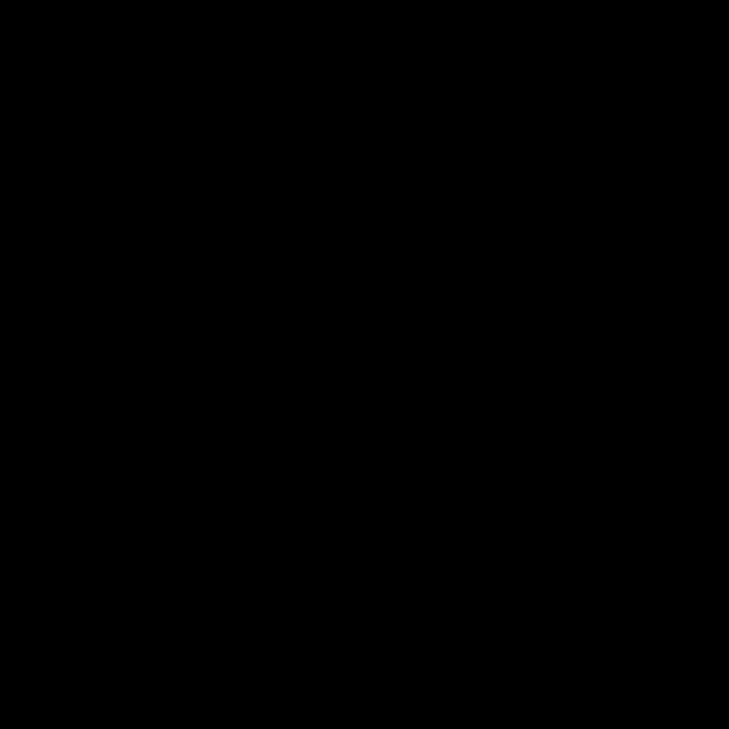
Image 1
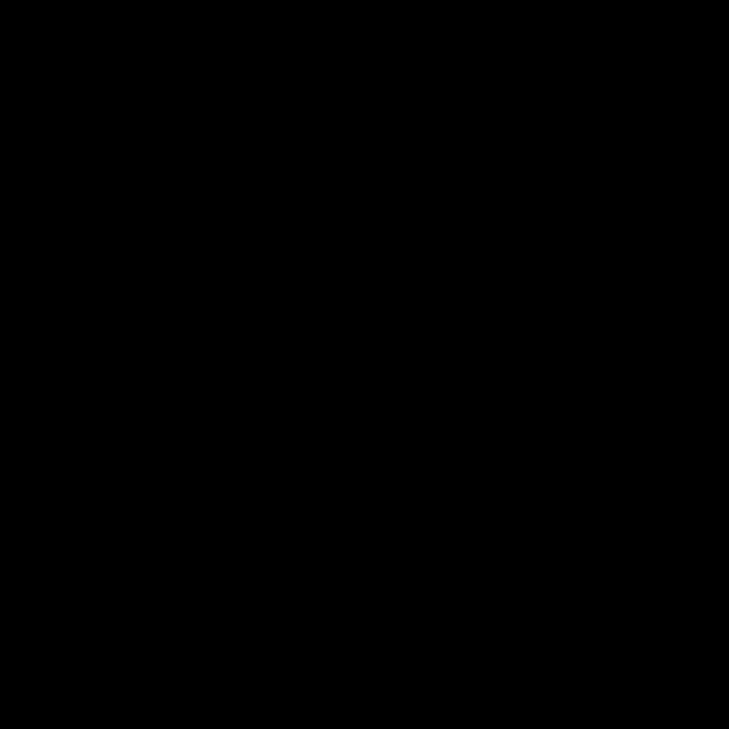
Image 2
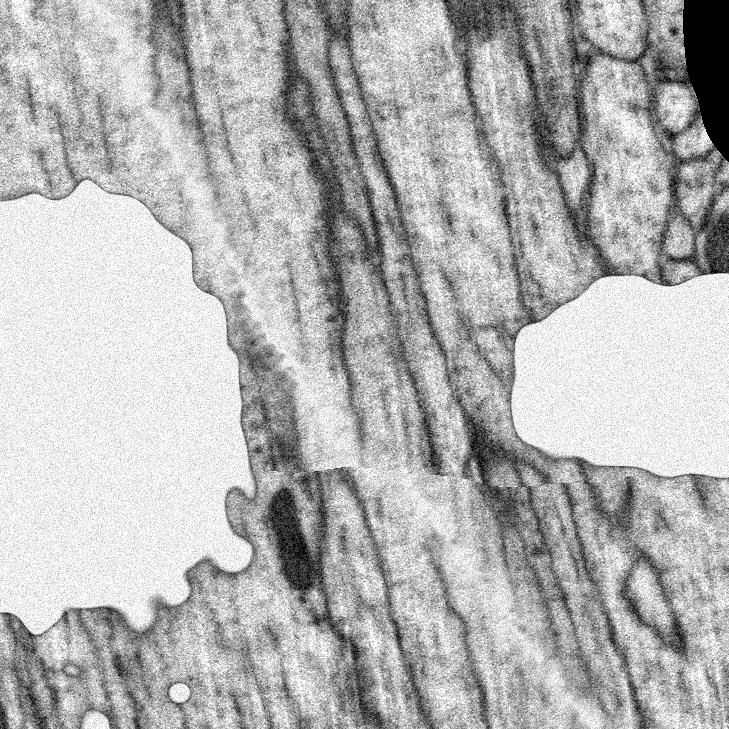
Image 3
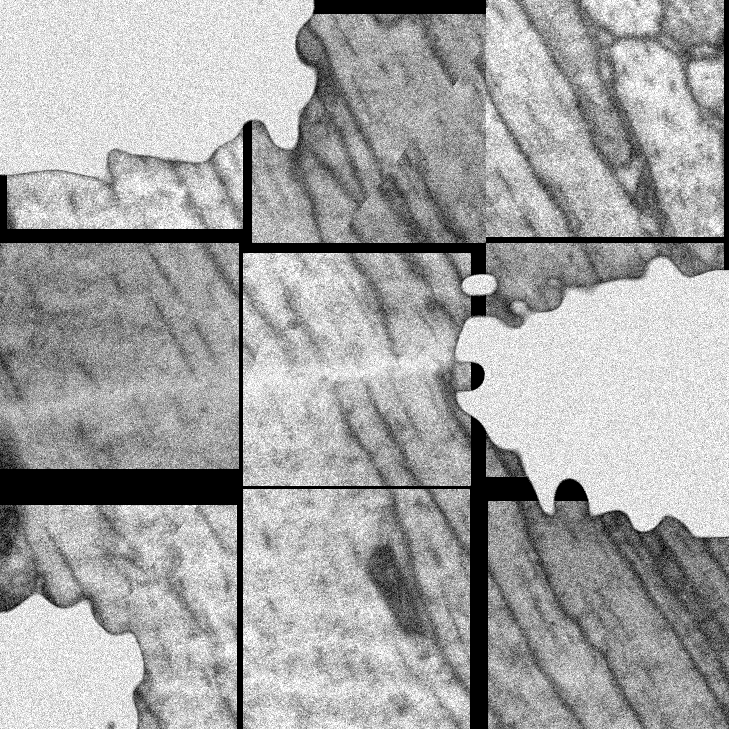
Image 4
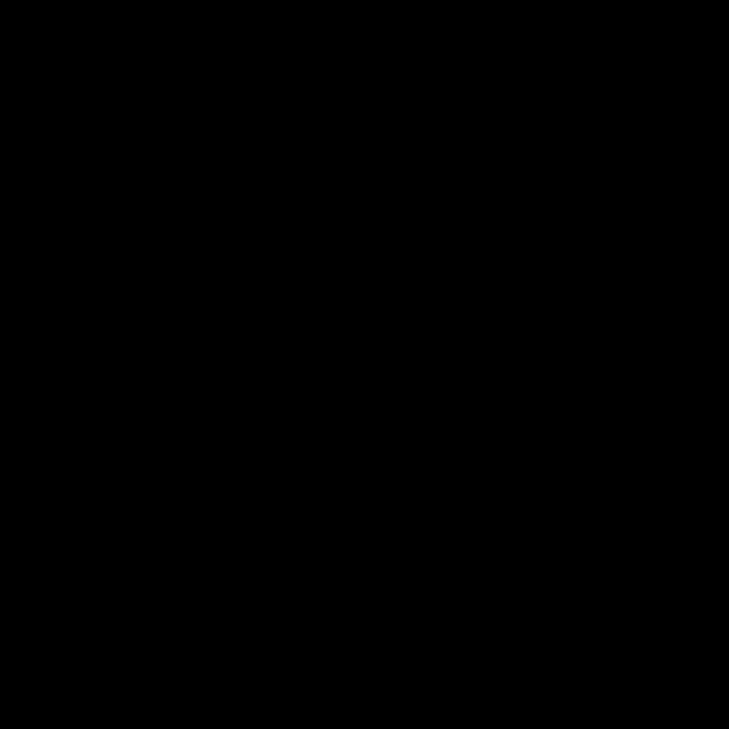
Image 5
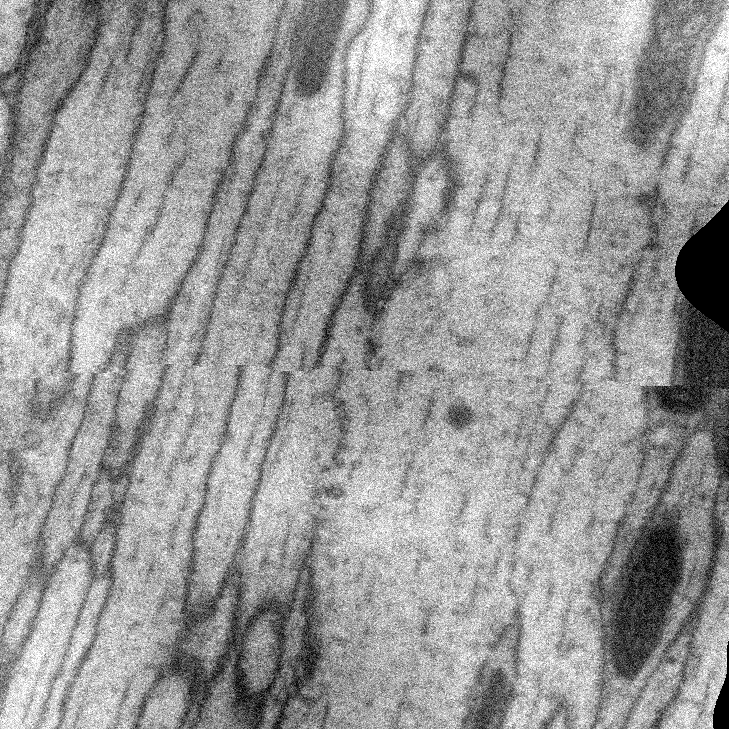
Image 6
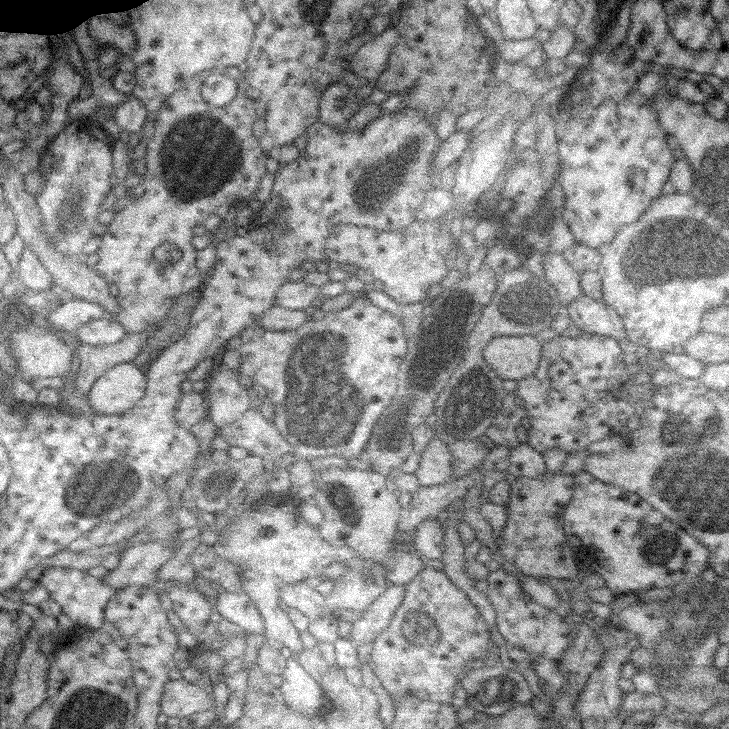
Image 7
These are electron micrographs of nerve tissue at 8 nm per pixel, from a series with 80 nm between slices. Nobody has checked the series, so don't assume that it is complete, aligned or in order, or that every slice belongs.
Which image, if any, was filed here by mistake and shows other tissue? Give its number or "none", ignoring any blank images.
7

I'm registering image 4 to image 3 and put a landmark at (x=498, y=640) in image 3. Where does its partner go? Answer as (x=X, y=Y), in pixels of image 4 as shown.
(x=642, y=659)

